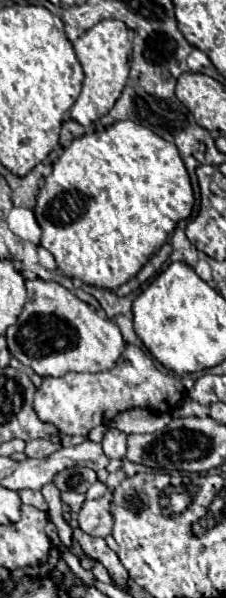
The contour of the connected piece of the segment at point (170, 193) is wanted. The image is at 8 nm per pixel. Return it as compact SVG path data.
M117 121L105 127L103 133L73 139L39 189L35 217L43 231L41 245L53 253L61 273L71 279L77 277L87 285L113 291L141 271L177 223L191 215L193 205L191 179L177 147L135 121Z

